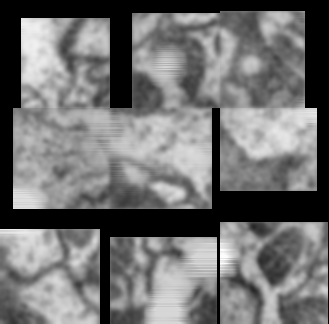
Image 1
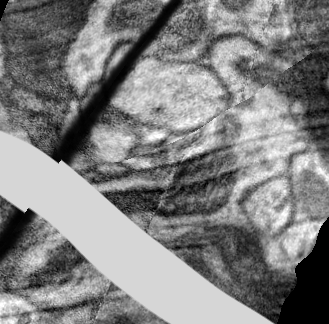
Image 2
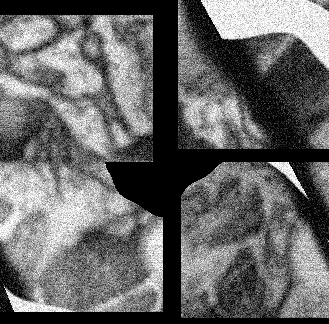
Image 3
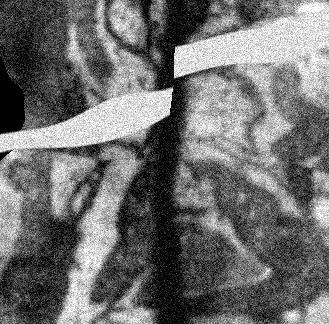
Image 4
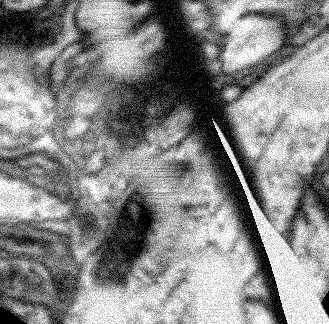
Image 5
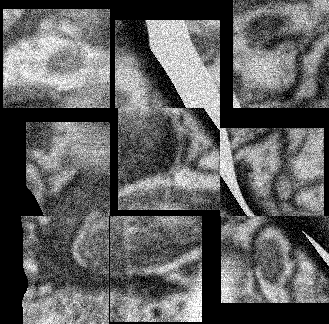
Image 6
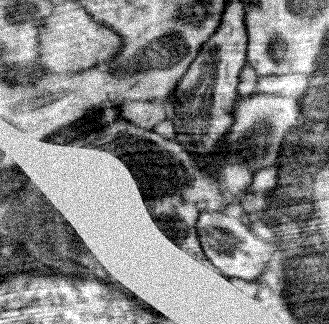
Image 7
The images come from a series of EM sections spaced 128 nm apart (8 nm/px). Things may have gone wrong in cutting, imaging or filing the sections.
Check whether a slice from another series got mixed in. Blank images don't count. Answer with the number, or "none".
5

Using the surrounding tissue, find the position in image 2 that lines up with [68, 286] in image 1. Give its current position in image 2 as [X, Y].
[269, 145]

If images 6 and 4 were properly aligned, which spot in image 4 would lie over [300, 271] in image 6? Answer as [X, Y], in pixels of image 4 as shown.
[89, 294]

